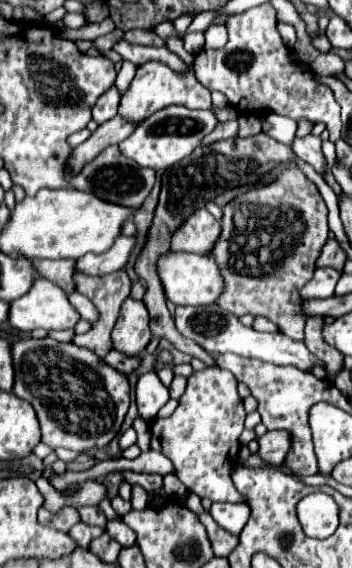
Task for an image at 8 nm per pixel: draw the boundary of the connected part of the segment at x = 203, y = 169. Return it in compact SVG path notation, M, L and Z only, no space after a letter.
M259 133L259 135L253 135L253 137L245 137L245 139L243 137L223 139L223 141L217 141L213 145L199 147L189 157L185 157L181 163L169 167L163 173L163 185L161 185L155 217L151 221L143 251L137 255L137 261L135 261L137 277L145 279L145 283L147 283L147 293L145 293L143 303L145 303L147 311L149 311L149 317L151 317L153 337L157 337L157 339L165 337L179 351L201 359L209 367L213 365L213 359L211 359L209 353L205 353L197 343L193 343L193 339L187 339L177 331L177 327L175 327L175 323L173 323L173 319L171 319L171 315L167 311L165 295L163 295L159 279L157 279L157 267L155 267L157 255L163 255L169 249L169 241L171 241L173 231L189 215L193 215L193 211L205 207L205 199L217 199L219 207L223 207L233 195L239 195L241 191L249 191L253 187L259 187L263 181L269 179L271 171L275 167L279 167L279 163L289 163L289 161L293 161L291 147L287 147L283 143L277 143L275 139L271 139L265 133Z

